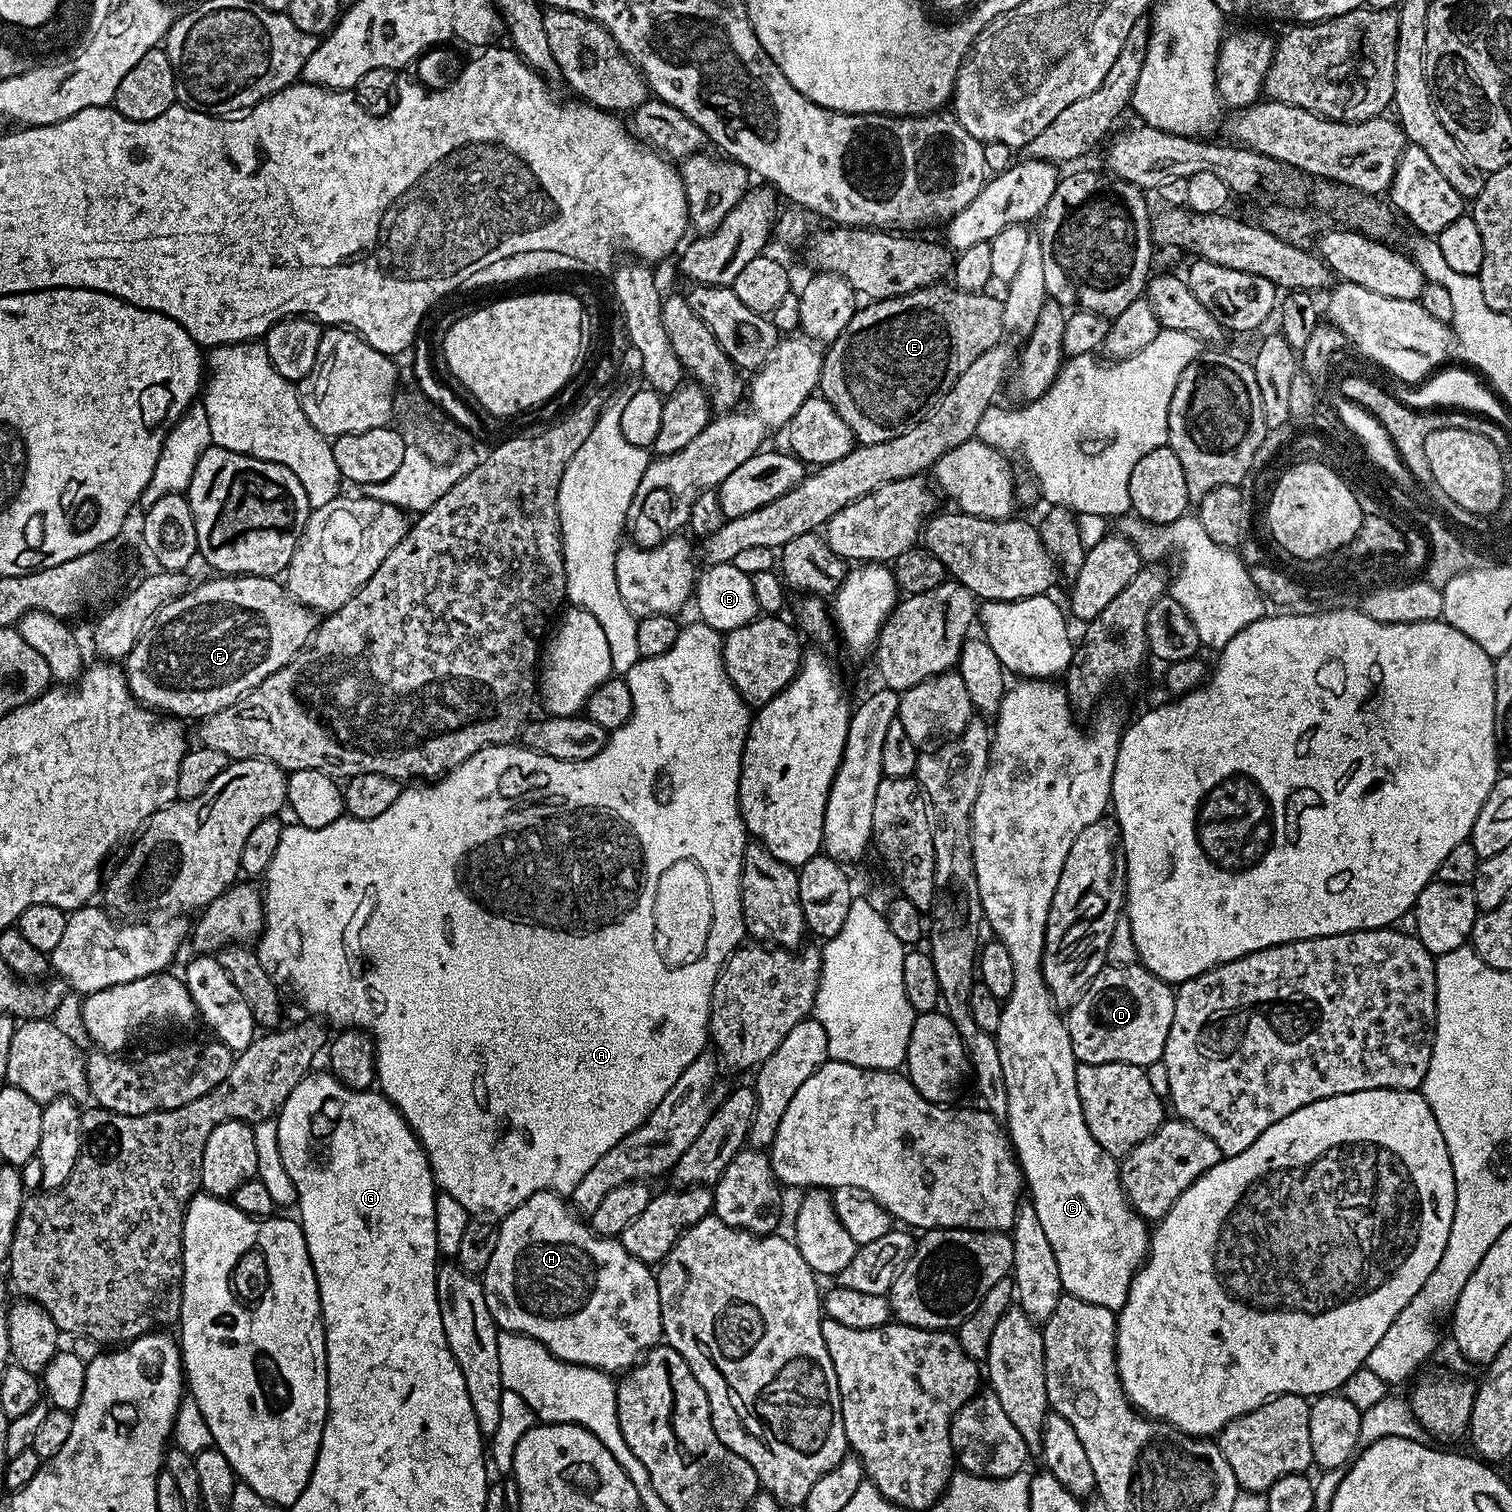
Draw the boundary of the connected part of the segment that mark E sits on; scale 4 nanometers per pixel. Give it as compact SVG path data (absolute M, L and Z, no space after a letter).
M943 283L929 284L905 296L889 300L873 300L857 307L846 330L827 345L824 365L820 371L819 395L842 414L842 422L850 426L861 445L884 443L906 434L916 423L922 422L934 406L958 382L966 366L990 346L1005 339L1004 301L999 295L983 292L961 292L955 286L943 288Z

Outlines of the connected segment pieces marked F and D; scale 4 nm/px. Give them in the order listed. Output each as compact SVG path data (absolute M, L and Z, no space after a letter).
M221 575L216 580L208 580L205 584L189 587L188 591L174 598L168 604L163 604L156 612L151 624L144 629L144 633L138 638L138 642L132 647L132 653L126 657L126 675L128 677L128 689L132 691L132 697L140 701L146 708L151 708L161 714L175 716L177 718L203 718L213 716L218 710L233 704L240 696L246 695L254 686L258 686L270 674L282 670L296 655L300 649L312 639L312 633L316 631L318 623L313 609L305 608L293 600L287 587L279 579L271 576L226 576Z
M1139 963L1108 964L1066 1012L1070 1042L1077 1061L1082 1064L1122 1062L1136 1064L1143 1069L1147 1069L1149 1064L1161 1063L1166 1038L1170 1034L1170 1022L1174 1022L1175 1001L1175 991Z

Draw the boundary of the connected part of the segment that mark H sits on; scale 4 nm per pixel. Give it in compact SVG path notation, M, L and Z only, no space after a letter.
M539 1192L522 1206L518 1206L510 1215L503 1217L499 1221L496 1234L496 1245L494 1254L490 1258L490 1266L482 1273L482 1283L486 1294L486 1306L494 1318L497 1329L506 1332L521 1332L524 1336L534 1338L551 1356L557 1356L559 1360L564 1360L567 1364L581 1364L587 1368L600 1368L609 1374L623 1374L629 1368L640 1363L645 1352L649 1352L662 1340L662 1310L660 1309L660 1299L658 1298L658 1286L656 1285L656 1273L647 1264L643 1264L626 1246L620 1244L619 1239L610 1236L599 1236L593 1232L587 1223L580 1220L581 1217L570 1207L569 1201L563 1195L555 1192Z

